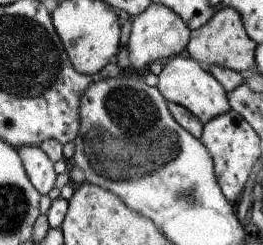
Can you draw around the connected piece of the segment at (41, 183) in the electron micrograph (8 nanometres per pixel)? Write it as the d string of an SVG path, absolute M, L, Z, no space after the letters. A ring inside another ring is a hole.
M37 146L20 147L16 151L32 187L39 195L46 195L56 179L50 159Z

